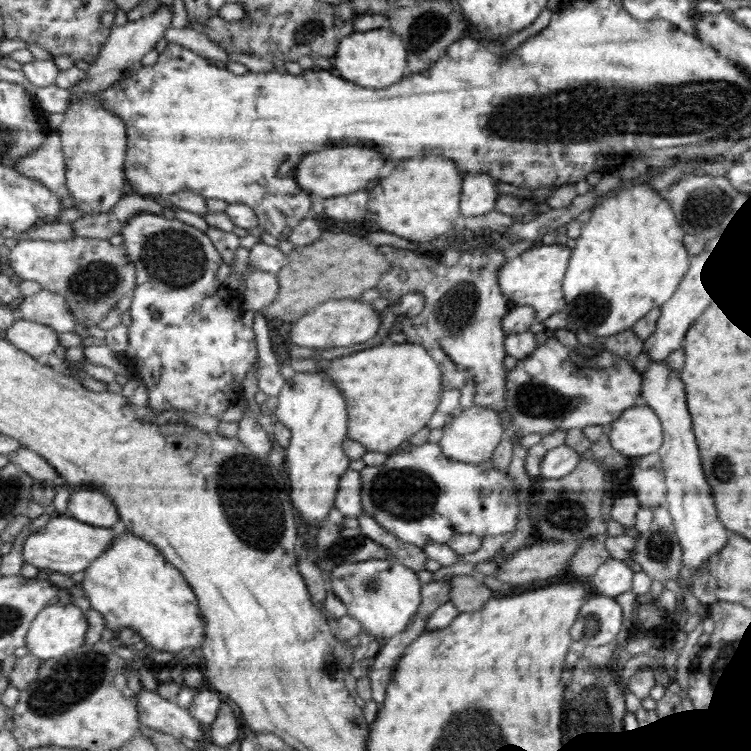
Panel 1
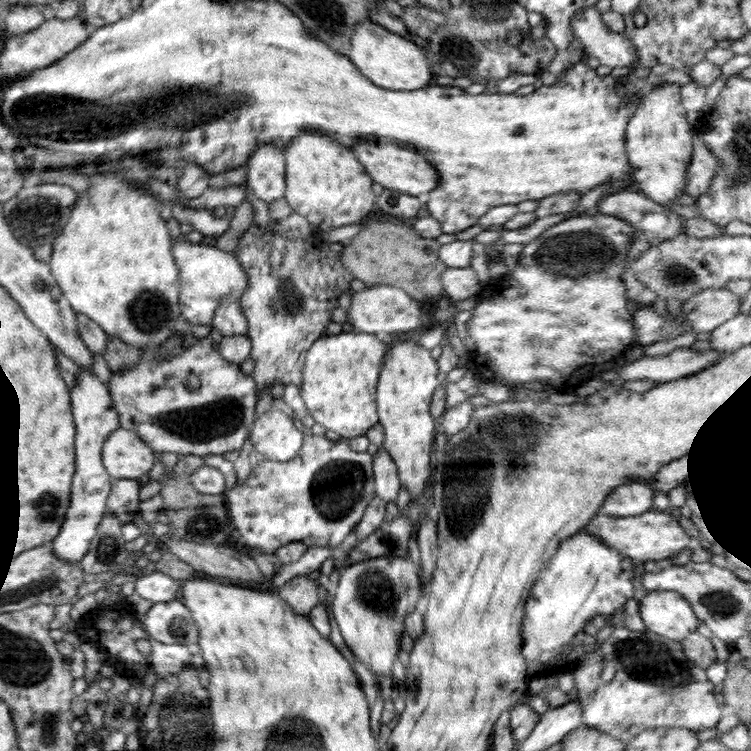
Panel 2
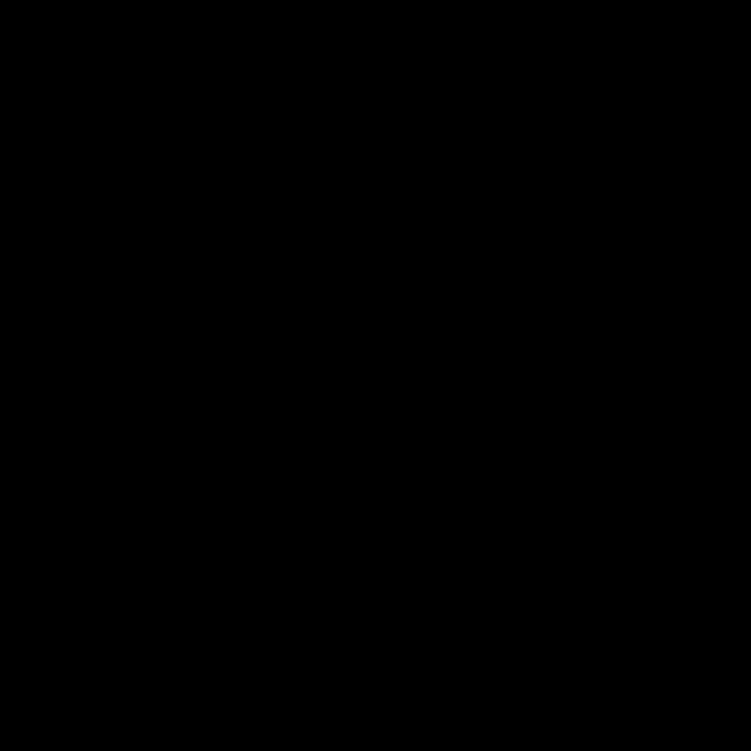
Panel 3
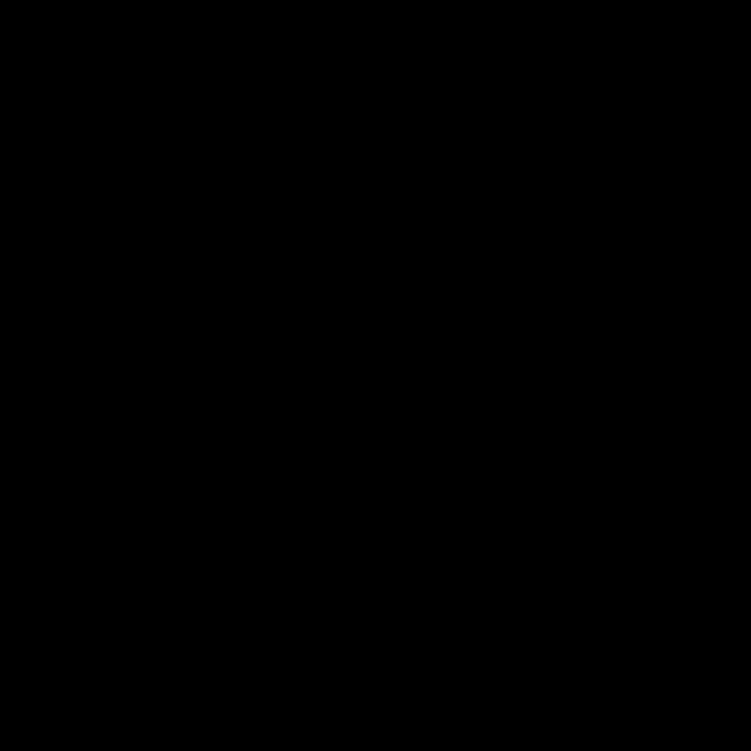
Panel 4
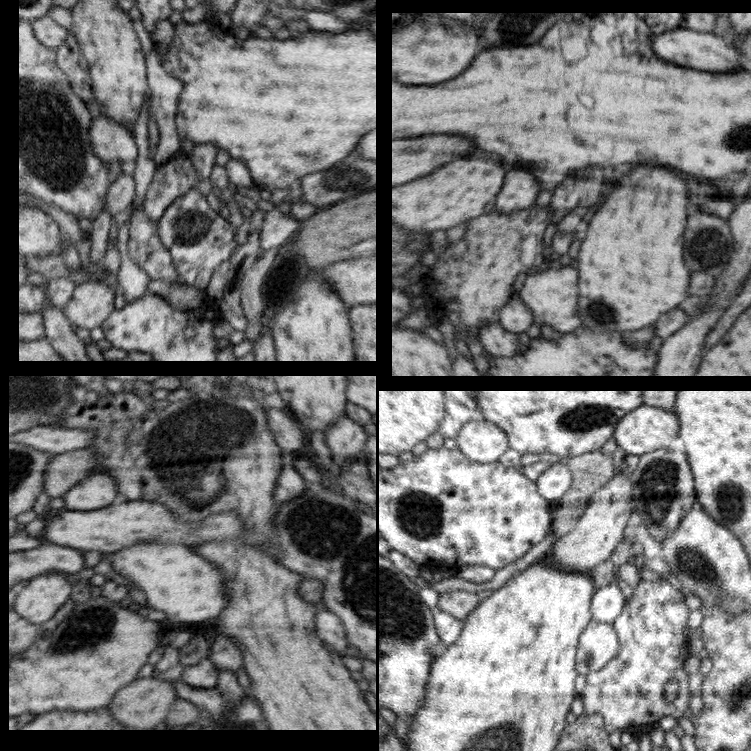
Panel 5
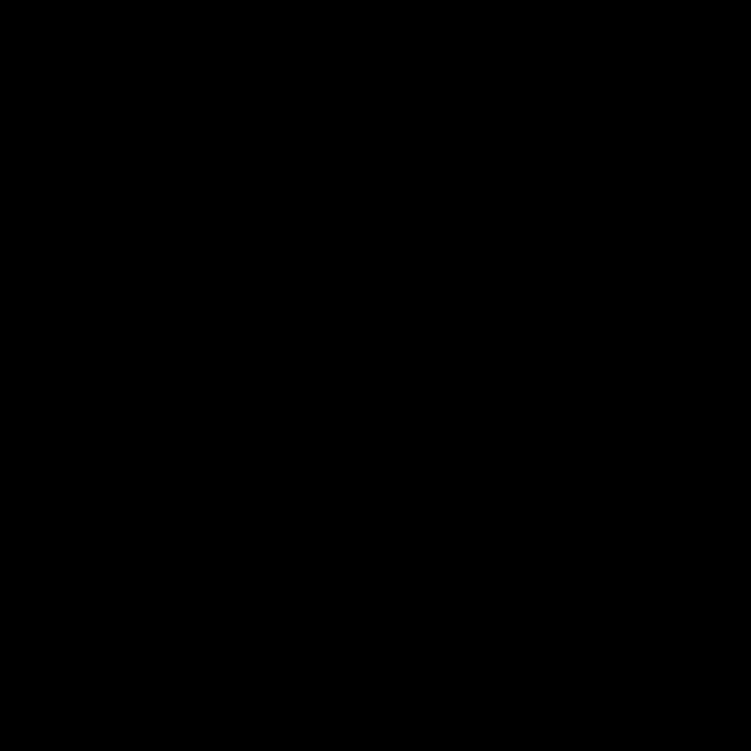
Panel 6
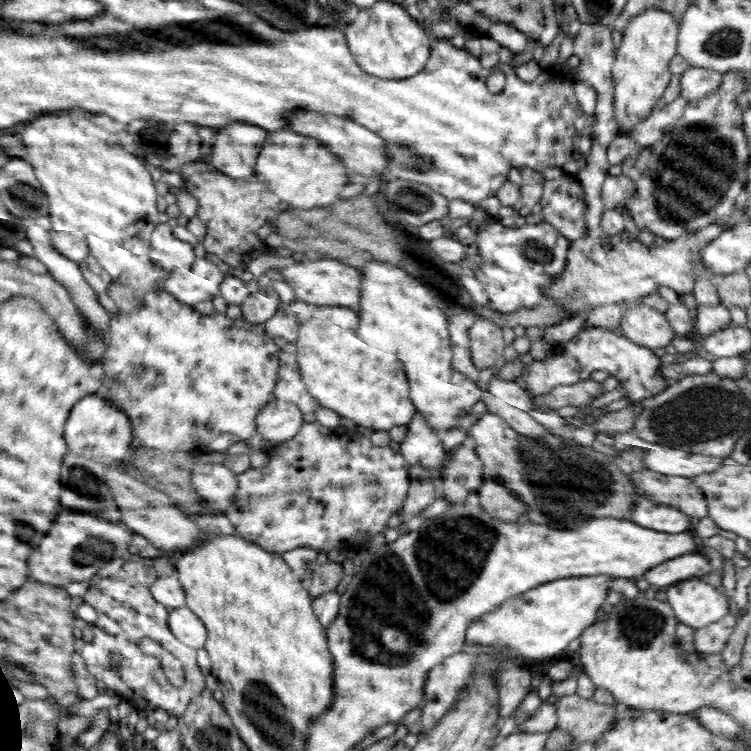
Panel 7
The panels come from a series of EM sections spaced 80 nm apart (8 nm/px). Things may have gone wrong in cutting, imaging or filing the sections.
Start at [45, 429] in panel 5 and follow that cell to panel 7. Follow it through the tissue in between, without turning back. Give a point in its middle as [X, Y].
[662, 460]

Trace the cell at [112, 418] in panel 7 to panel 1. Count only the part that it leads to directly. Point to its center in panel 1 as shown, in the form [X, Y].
[636, 432]

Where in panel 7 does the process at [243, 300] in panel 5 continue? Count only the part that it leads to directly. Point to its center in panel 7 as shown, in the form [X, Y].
[487, 342]

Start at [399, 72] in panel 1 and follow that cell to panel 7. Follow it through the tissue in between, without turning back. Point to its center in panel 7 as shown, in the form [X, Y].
[386, 41]

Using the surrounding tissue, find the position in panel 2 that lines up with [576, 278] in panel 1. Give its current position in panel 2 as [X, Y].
[168, 282]

